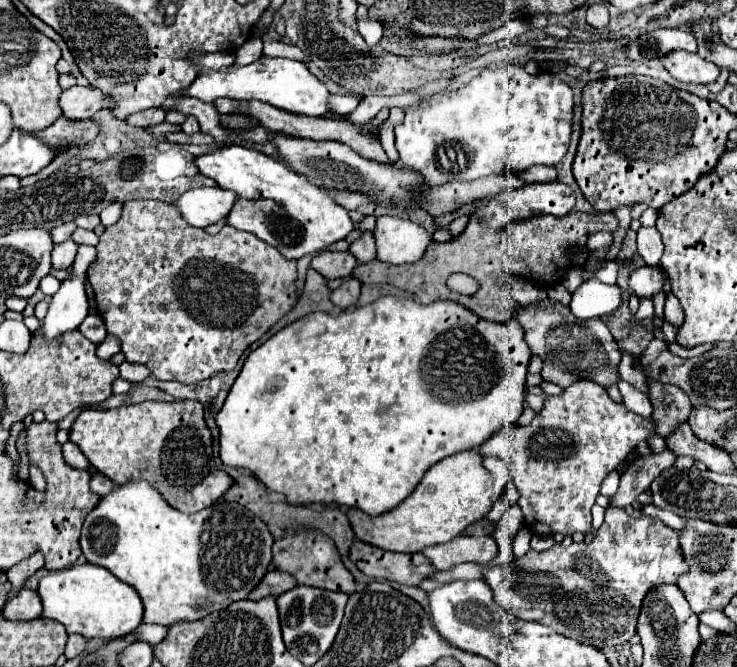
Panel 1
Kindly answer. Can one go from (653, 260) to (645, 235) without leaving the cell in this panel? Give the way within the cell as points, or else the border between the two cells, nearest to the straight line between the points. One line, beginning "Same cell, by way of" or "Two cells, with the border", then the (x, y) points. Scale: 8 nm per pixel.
Same cell, by way of (653, 253)

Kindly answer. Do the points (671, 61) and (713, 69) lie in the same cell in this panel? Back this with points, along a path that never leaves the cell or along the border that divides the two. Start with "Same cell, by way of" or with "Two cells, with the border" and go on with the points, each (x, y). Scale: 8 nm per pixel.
Same cell, by way of (692, 62)

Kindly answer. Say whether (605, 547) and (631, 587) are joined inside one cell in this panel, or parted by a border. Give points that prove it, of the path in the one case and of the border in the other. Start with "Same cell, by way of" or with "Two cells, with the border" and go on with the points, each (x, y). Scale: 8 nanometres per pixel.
Same cell, by way of (631, 586)

